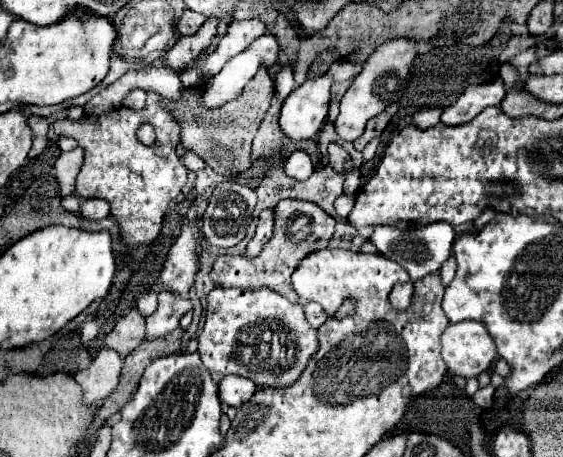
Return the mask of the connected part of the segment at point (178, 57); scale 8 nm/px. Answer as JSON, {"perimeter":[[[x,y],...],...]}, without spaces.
{"perimeter":[[[207,18],[207,24],[201,26],[201,30],[197,30],[197,34],[191,36],[181,36],[177,38],[177,42],[169,48],[169,52],[163,56],[163,60],[169,60],[171,68],[181,70],[181,66],[189,64],[193,58],[197,58],[197,54],[207,48],[209,40],[215,36],[217,32],[217,18]]]}

